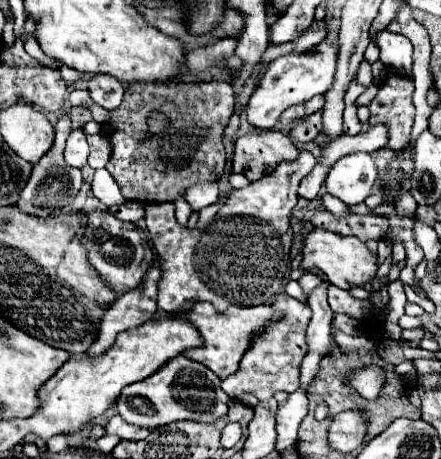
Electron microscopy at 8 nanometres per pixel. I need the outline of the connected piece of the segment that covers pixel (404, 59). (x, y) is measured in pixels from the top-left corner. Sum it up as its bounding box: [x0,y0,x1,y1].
[377,30,413,76]

